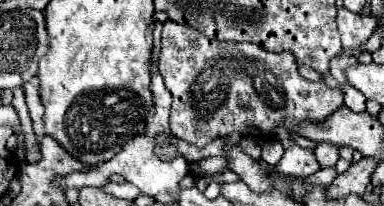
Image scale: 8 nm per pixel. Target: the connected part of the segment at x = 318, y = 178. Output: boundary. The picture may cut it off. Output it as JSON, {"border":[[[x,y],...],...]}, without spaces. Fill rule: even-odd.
{"border":[[[321,168],[317,174],[305,178],[305,186],[329,186],[333,182],[333,178],[337,176],[335,168]]]}

